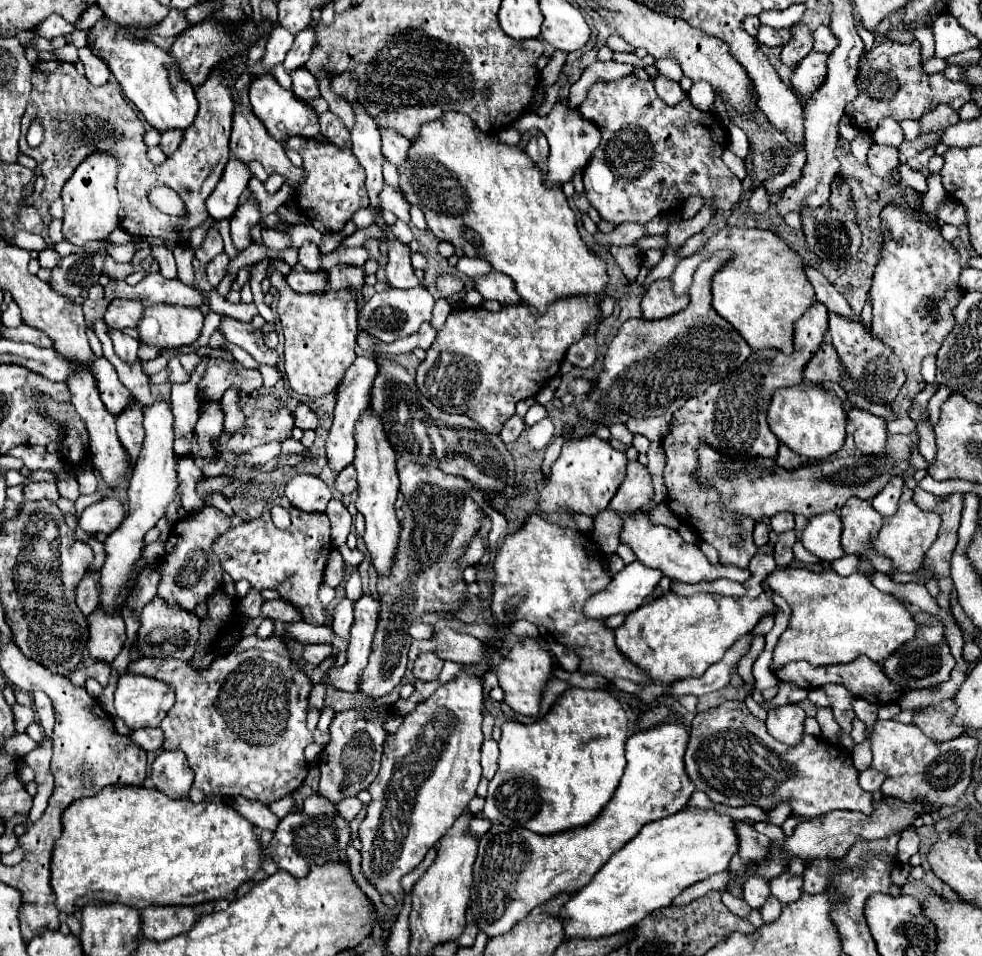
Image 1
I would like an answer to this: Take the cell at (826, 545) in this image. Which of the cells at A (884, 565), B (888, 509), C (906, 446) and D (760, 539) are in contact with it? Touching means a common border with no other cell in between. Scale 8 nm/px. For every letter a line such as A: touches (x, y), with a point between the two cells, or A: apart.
A: touches (840, 533)
B: apart
C: touches (823, 513)
D: apart

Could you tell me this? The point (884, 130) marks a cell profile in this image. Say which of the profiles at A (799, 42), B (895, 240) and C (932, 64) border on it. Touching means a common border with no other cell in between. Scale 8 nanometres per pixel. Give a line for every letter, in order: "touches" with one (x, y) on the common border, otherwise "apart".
A: apart
B: apart
C: apart

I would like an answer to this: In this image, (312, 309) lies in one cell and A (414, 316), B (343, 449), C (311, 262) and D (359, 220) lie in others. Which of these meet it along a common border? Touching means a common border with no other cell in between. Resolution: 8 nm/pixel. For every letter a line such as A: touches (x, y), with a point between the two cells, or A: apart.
A: touches (356, 320)
B: touches (345, 372)
C: apart
D: apart

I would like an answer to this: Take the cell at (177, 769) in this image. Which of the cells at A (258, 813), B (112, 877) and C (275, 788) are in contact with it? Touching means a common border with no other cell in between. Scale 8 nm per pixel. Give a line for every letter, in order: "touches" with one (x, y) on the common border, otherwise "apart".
A: apart
B: touches (169, 796)
C: touches (187, 764)

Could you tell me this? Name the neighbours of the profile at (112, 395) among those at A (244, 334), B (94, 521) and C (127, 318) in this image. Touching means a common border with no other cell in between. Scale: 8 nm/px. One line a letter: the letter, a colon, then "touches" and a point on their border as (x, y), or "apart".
A: apart
B: apart
C: apart

